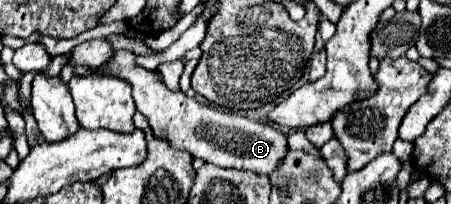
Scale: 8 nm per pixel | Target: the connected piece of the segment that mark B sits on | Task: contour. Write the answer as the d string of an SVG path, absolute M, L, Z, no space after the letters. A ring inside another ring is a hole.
M116 50L106 64L92 70L130 82L136 108L148 118L154 136L168 140L174 148L190 152L194 158L202 158L204 162L220 168L250 170L266 176L270 176L270 172L274 172L274 168L278 168L278 164L282 164L282 160L286 158L288 140L284 132L272 128L270 124L254 122L244 116L200 104L198 100L186 96L182 90L174 92L166 88L158 70L138 66L136 54L132 54L130 50Z

